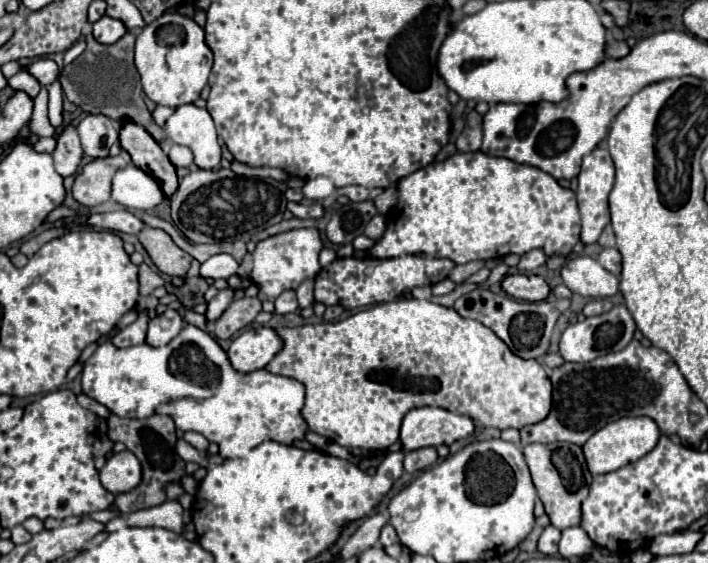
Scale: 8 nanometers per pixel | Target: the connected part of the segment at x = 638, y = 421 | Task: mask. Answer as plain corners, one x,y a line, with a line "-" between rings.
626,416
620,418
616,422
610,422
606,426
602,426
598,432
594,432
588,442
584,444
584,456
588,462
588,468
594,474
606,474
606,472
614,472
626,464
636,462
638,458
646,456
660,438
660,430
656,426
656,422
648,416

